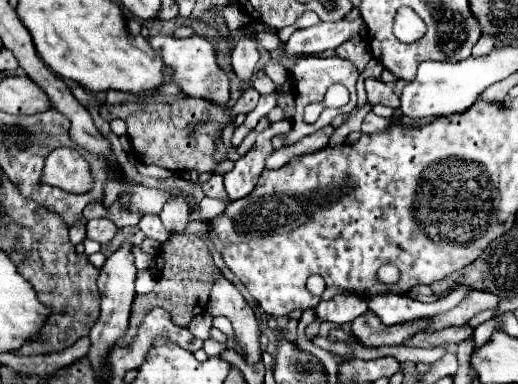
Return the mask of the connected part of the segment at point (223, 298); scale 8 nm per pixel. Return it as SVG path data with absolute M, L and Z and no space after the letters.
M219 274L213 284L207 312L215 316L225 316L231 320L239 350L241 354L245 354L245 360L249 364L255 364L261 360L259 324L257 324L255 312L245 302L241 292L223 274Z

